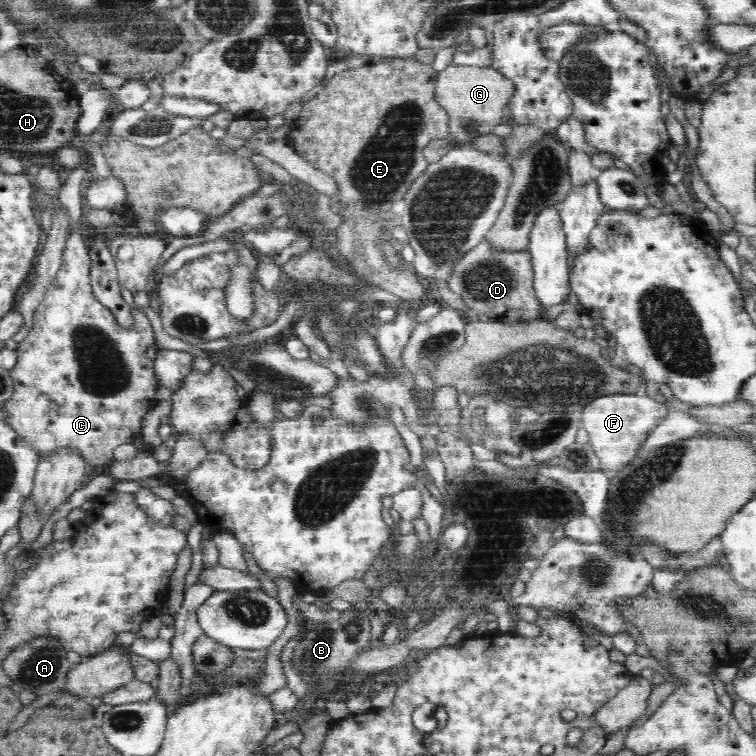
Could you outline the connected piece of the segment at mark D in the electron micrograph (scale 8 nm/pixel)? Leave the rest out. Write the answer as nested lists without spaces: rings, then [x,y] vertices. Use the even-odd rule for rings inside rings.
[[[484,238],[478,247],[469,251],[452,268],[447,283],[452,292],[460,294],[469,308],[462,312],[468,323],[492,322],[502,326],[514,326],[544,316],[544,308],[540,301],[536,300],[533,265],[527,251],[496,251]]]

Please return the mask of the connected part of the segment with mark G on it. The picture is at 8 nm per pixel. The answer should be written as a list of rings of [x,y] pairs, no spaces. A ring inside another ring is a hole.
[[[451,63],[436,77],[435,99],[448,113],[449,136],[458,145],[470,144],[476,137],[492,133],[494,126],[505,122],[504,114],[514,93],[512,79],[490,67]]]

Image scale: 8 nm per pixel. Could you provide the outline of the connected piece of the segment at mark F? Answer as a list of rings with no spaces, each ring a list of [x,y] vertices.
[[[634,393],[604,394],[586,404],[581,424],[589,434],[589,445],[594,449],[604,472],[614,472],[632,462],[648,433],[669,413],[665,403]]]

